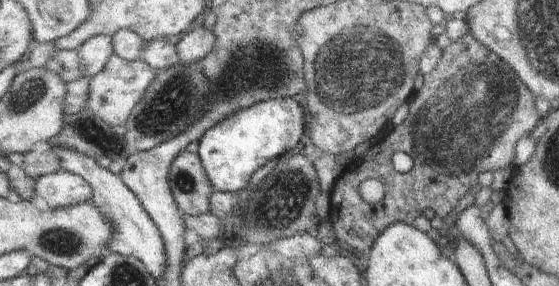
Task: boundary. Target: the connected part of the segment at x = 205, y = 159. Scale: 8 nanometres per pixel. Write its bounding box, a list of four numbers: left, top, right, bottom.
[197,97,305,193]

